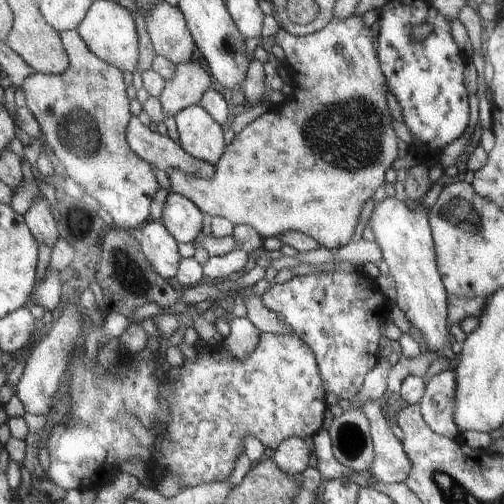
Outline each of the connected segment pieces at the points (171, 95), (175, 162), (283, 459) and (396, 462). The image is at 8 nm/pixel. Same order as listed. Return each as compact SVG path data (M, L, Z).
M194 62L180 65L176 76L168 81L165 91L159 98L166 114L176 117L179 112L186 110L188 107L198 105L203 98L203 94L207 92L210 84L212 84L208 73L204 72L204 69Z
M133 116L128 129L128 138L132 148L148 162L160 167L167 173L171 170L183 170L189 175L200 174L204 179L215 175L215 165L192 156L169 135L163 136L146 126L138 116Z
M290 437L269 453L278 468L287 475L302 474L313 465L311 444L298 437Z
M367 400L358 409L370 423L375 452L371 468L374 478L384 484L404 483L411 472L411 462L403 444L392 433L392 423L384 417L381 402Z

